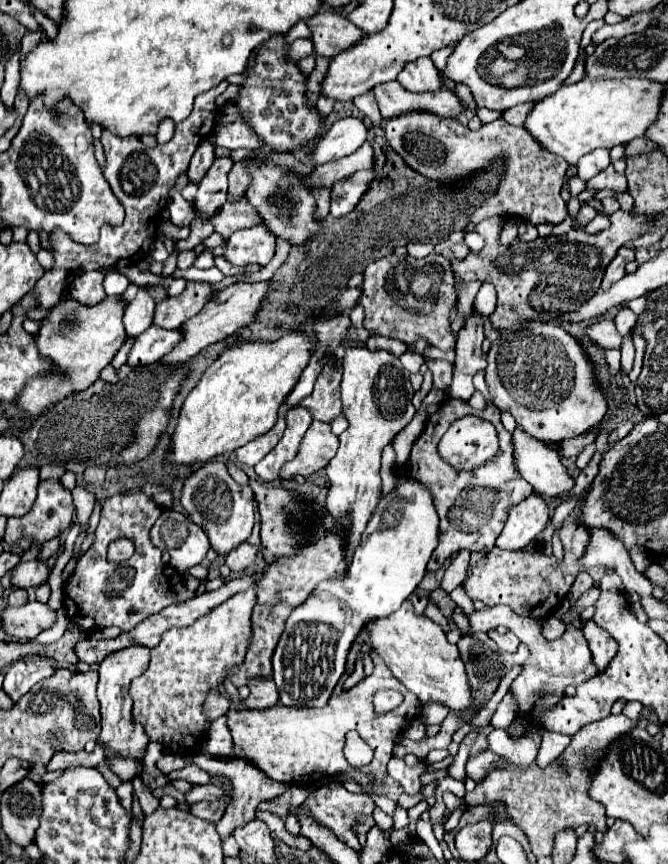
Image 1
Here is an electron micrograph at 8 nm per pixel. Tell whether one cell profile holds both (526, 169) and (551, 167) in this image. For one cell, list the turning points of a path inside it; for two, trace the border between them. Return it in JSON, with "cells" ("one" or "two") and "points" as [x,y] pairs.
{"cells":"one","points":[[540,165]]}

